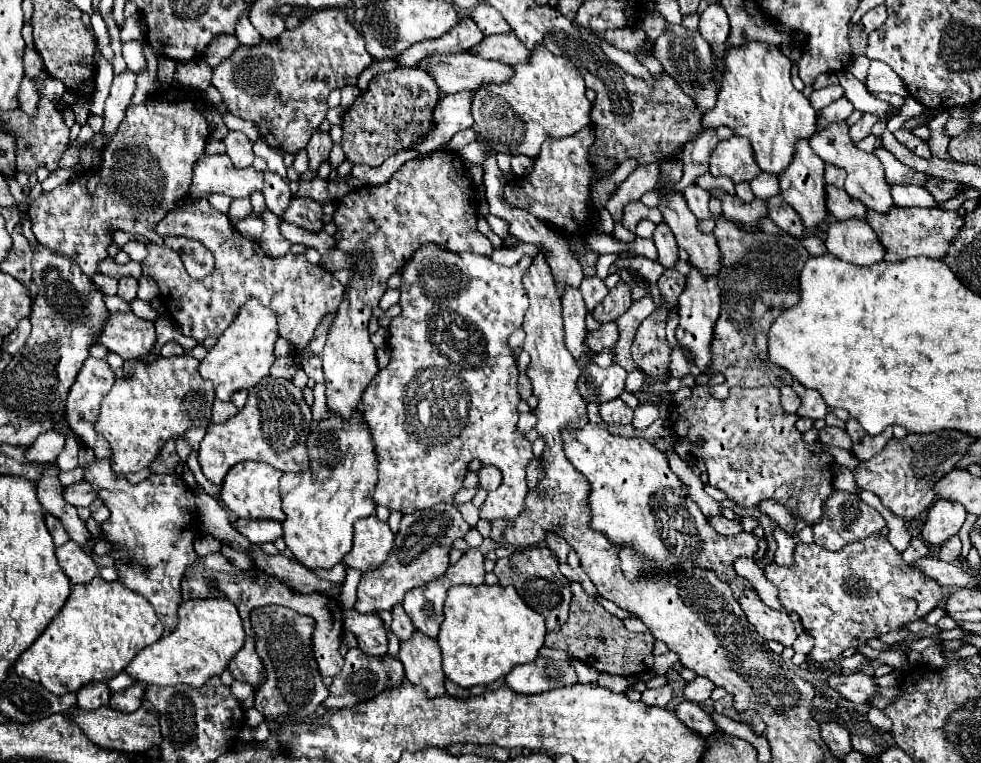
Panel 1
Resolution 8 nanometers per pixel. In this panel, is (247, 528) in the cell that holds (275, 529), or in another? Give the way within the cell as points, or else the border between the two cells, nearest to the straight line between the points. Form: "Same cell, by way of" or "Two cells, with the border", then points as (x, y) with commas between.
Same cell, by way of (249, 530)

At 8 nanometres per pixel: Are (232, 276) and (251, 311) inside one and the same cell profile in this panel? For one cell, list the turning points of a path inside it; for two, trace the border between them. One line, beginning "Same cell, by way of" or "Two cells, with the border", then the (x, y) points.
Two cells, with the border (218, 338), (237, 318), (241, 307), (250, 298), (259, 300), (262, 306), (268, 307), (273, 313), (276, 313), (279, 337)

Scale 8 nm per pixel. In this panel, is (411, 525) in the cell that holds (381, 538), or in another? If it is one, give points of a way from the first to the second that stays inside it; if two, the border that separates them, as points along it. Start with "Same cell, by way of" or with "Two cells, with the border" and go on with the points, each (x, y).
Two cells, with the border (363, 572), (378, 569), (384, 564), (393, 548), (395, 534)

